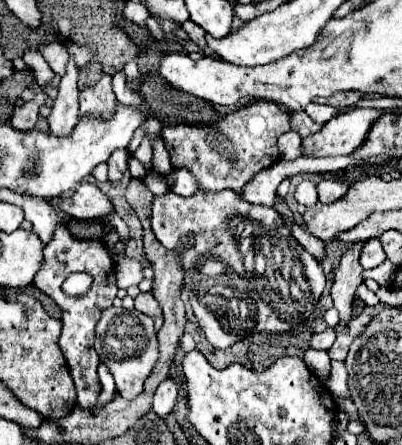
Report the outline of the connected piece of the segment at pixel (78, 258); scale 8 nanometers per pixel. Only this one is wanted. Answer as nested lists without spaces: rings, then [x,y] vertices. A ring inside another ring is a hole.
[[[61,226],[53,240],[45,246],[45,262],[39,270],[39,274],[35,276],[33,282],[41,292],[45,292],[47,296],[51,296],[55,300],[55,304],[61,308],[63,312],[63,330],[61,330],[61,338],[59,338],[59,346],[65,354],[71,378],[75,382],[75,390],[77,390],[77,406],[79,408],[95,408],[99,402],[99,394],[101,394],[101,382],[97,378],[97,366],[99,366],[99,356],[93,350],[93,340],[95,340],[95,324],[101,318],[101,312],[105,308],[113,306],[113,298],[117,296],[117,284],[115,284],[115,264],[109,258],[107,246],[99,240],[77,240],[69,234],[69,230],[65,226]],[[73,272],[87,272],[93,278],[91,290],[81,296],[67,296],[61,290],[63,280],[73,274]]]

